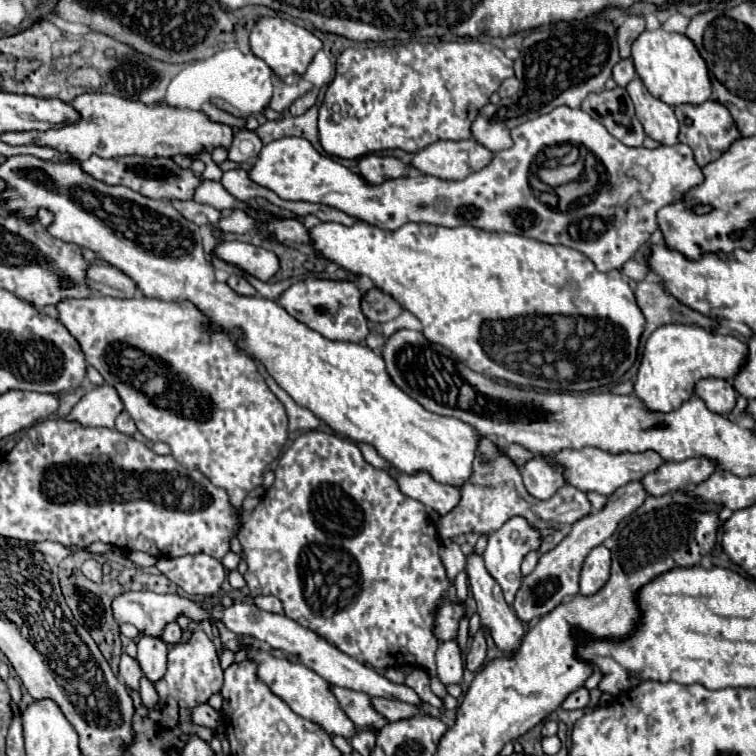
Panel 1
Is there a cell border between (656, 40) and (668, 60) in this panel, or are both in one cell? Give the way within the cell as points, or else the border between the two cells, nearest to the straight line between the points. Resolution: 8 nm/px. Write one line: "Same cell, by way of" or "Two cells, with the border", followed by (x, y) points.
Same cell, by way of (658, 49)

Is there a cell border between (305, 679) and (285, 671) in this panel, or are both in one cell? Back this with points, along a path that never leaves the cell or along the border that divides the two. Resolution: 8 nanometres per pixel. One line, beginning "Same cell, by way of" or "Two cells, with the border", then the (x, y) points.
Same cell, by way of (296, 670)

